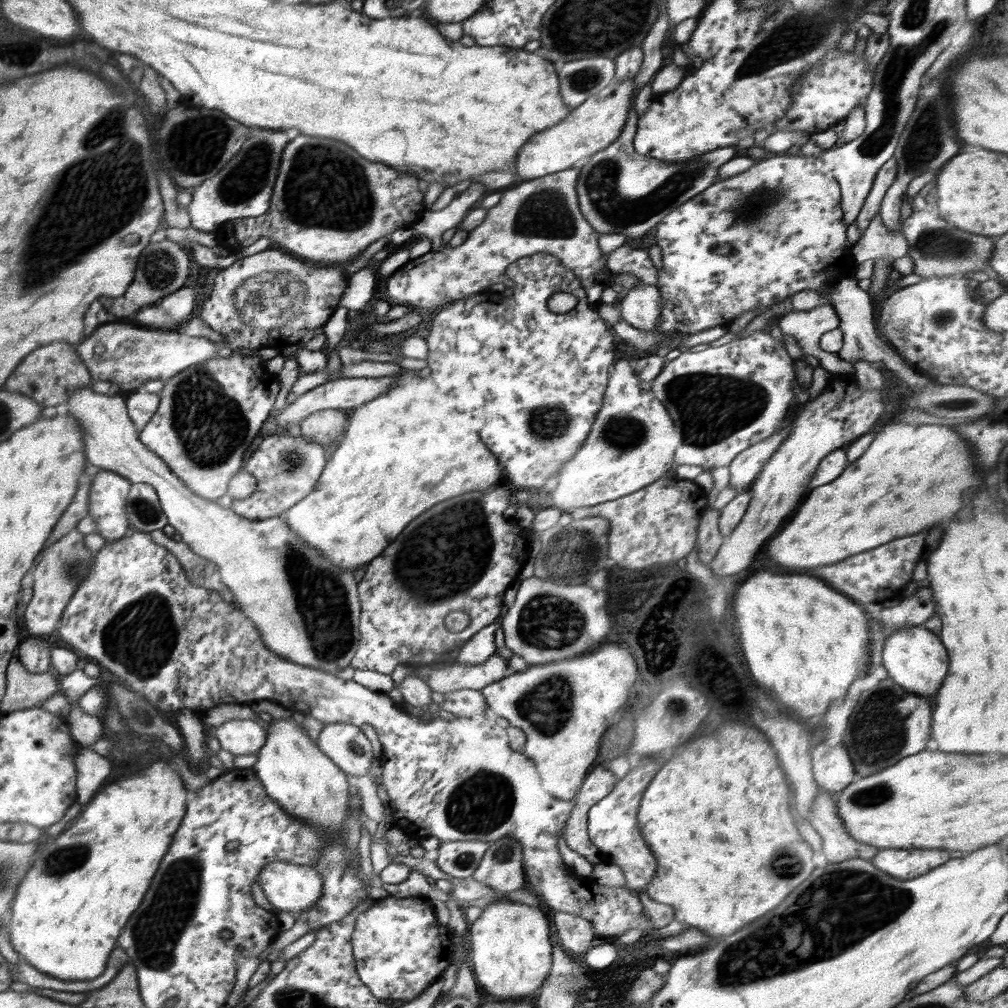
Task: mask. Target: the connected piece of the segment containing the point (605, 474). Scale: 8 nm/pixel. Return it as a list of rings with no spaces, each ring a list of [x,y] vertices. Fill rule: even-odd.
[[[619,360],[610,369],[604,402],[594,419],[590,433],[582,446],[579,446],[579,450],[560,467],[556,476],[558,486],[549,495],[549,502],[564,513],[572,513],[574,509],[614,501],[652,485],[652,482],[675,467],[672,463],[676,450],[675,435],[672,418],[652,392],[652,381],[640,380],[630,362]]]

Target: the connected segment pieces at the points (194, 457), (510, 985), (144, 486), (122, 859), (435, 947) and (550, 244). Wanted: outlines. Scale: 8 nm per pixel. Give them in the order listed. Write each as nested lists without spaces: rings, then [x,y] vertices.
[[[262,347],[252,355],[217,356],[194,364],[165,381],[160,404],[154,416],[141,431],[141,442],[182,480],[183,484],[202,499],[215,501],[227,493],[232,476],[242,469],[244,450],[256,437],[262,424],[274,410],[274,400],[281,388],[278,375],[266,369],[266,362],[280,354],[275,348]]]
[[[492,903],[483,910],[483,914],[476,920],[470,927],[468,927],[467,944],[469,950],[467,951],[470,967],[474,969],[473,976],[476,984],[480,990],[486,990],[482,992],[486,998],[486,994],[490,994],[492,998],[498,998],[500,1002],[510,1000],[522,1000],[522,996],[528,996],[528,994],[537,993],[542,985],[546,985],[546,980],[550,977],[551,967],[553,964],[553,944],[550,942],[550,927],[547,922],[547,918],[538,907],[530,907],[522,903]]]
[[[147,482],[131,484],[126,507],[128,522],[138,532],[162,530],[167,524],[156,490]]]
[[[158,762],[158,764],[150,766],[148,770],[144,770],[142,774],[134,774],[130,778],[124,778],[124,780],[104,788],[100,794],[96,793],[95,796],[94,800],[83,806],[74,824],[68,825],[60,835],[56,835],[54,842],[38,848],[34,854],[30,872],[18,883],[18,890],[14,893],[14,900],[12,906],[10,906],[8,918],[4,923],[8,927],[7,936],[12,948],[22,956],[24,962],[40,973],[58,978],[58,980],[92,980],[92,978],[98,978],[104,972],[108,956],[116,948],[116,938],[120,936],[120,932],[125,928],[124,924],[128,923],[130,914],[140,906],[140,902],[144,898],[144,892],[150,886],[150,880],[156,874],[158,864],[160,864],[162,856],[166,854],[166,850],[172,842],[172,836],[174,836],[176,828],[180,826],[180,822],[186,814],[186,787],[182,782],[182,778],[180,778],[180,774],[176,774],[166,762]]]
[[[388,896],[375,901],[355,921],[350,944],[356,975],[377,998],[410,1002],[420,996],[452,964],[454,933],[438,922],[433,908],[422,898]]]
[[[575,163],[566,170],[548,174],[534,180],[523,181],[524,184],[518,184],[516,188],[508,188],[508,190],[505,188],[499,203],[496,204],[496,206],[488,209],[486,219],[477,228],[469,231],[469,237],[466,238],[466,240],[462,242],[460,246],[456,246],[454,248],[445,248],[440,251],[431,250],[423,256],[419,256],[419,258],[409,259],[409,261],[407,261],[404,266],[400,266],[396,272],[390,275],[390,279],[388,280],[386,286],[386,292],[388,292],[388,296],[390,296],[388,301],[391,306],[393,307],[402,304],[402,306],[408,306],[408,308],[411,310],[418,309],[419,311],[426,311],[430,308],[438,308],[438,306],[445,307],[454,301],[466,298],[468,295],[472,295],[474,293],[484,292],[486,288],[491,288],[493,284],[498,284],[498,282],[510,284],[510,281],[507,280],[507,266],[512,264],[514,261],[517,261],[519,258],[530,257],[533,254],[542,252],[546,252],[546,254],[552,254],[552,256],[558,258],[558,260],[561,261],[561,263],[566,266],[568,270],[571,270],[571,272],[574,273],[574,276],[578,277],[578,280],[580,280],[582,286],[584,287],[584,290],[587,294],[588,304],[594,307],[599,306],[601,303],[602,291],[604,291],[605,287],[611,286],[610,276],[612,276],[612,274],[605,265],[607,262],[604,262],[602,259],[602,252],[598,244],[600,234],[596,232],[596,230],[594,230],[594,228],[592,228],[592,226],[590,226],[590,224],[583,218],[579,207],[578,193],[576,192],[576,182],[578,182],[578,176],[580,176],[580,170],[582,167],[583,163]]]

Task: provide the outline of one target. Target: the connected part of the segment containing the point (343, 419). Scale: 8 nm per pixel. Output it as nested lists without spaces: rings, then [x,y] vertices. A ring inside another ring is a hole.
[[[341,409],[316,411],[300,424],[302,436],[328,449],[341,434],[345,433],[349,418]]]

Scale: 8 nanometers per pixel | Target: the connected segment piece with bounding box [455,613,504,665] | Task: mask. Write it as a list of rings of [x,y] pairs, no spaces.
[[[504,613],[500,614],[492,624],[488,624],[479,630],[468,642],[458,650],[460,656],[455,656],[456,660],[462,664],[482,663],[496,651],[494,646],[494,635],[496,628],[501,627]]]

